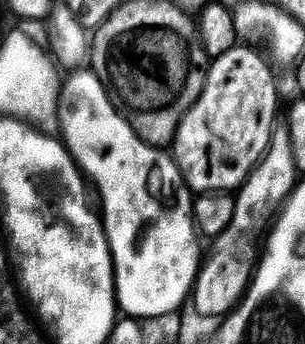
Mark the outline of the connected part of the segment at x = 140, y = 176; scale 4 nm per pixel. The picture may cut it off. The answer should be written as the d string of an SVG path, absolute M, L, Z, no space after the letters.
M76 69L69 75L72 76L62 83L59 130L64 131L62 142L76 160L77 167L91 182L93 179L100 190L100 199L104 202L102 222L108 235L108 248L112 251L112 267L116 270L119 310L137 321L179 312L184 306L185 297L193 294L202 268L201 240L198 238L196 220L192 217L193 192L184 182L184 175L176 166L175 158L167 150L151 147L142 141L142 137L138 137L95 71Z

